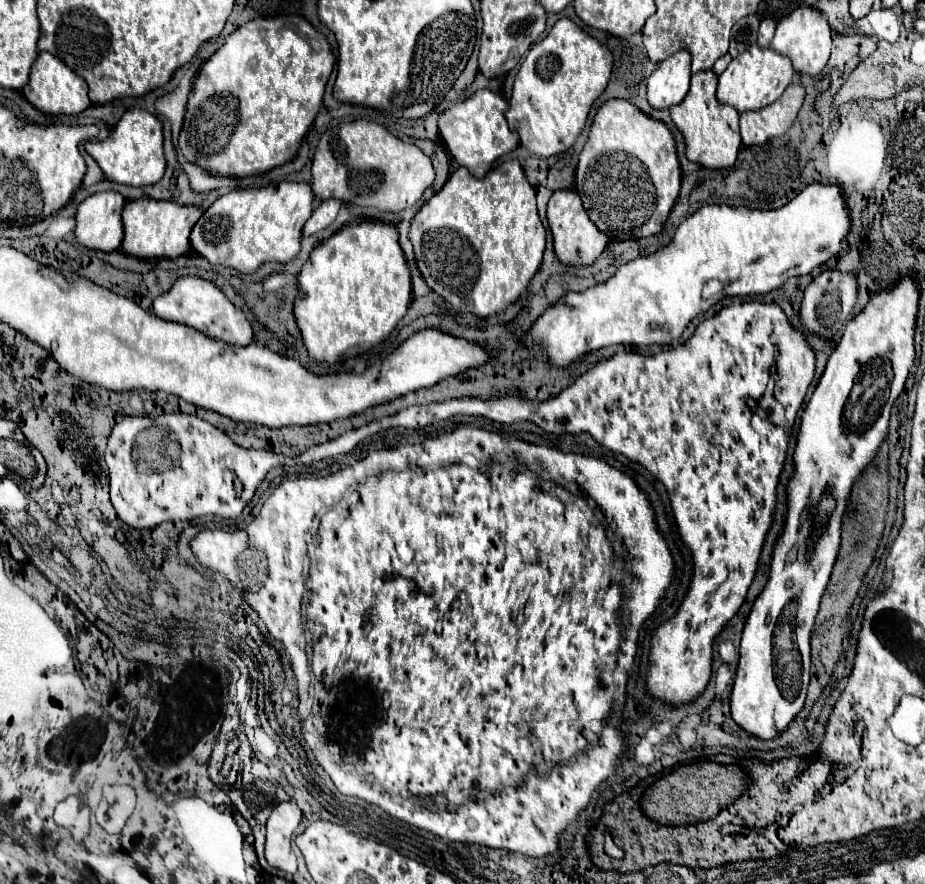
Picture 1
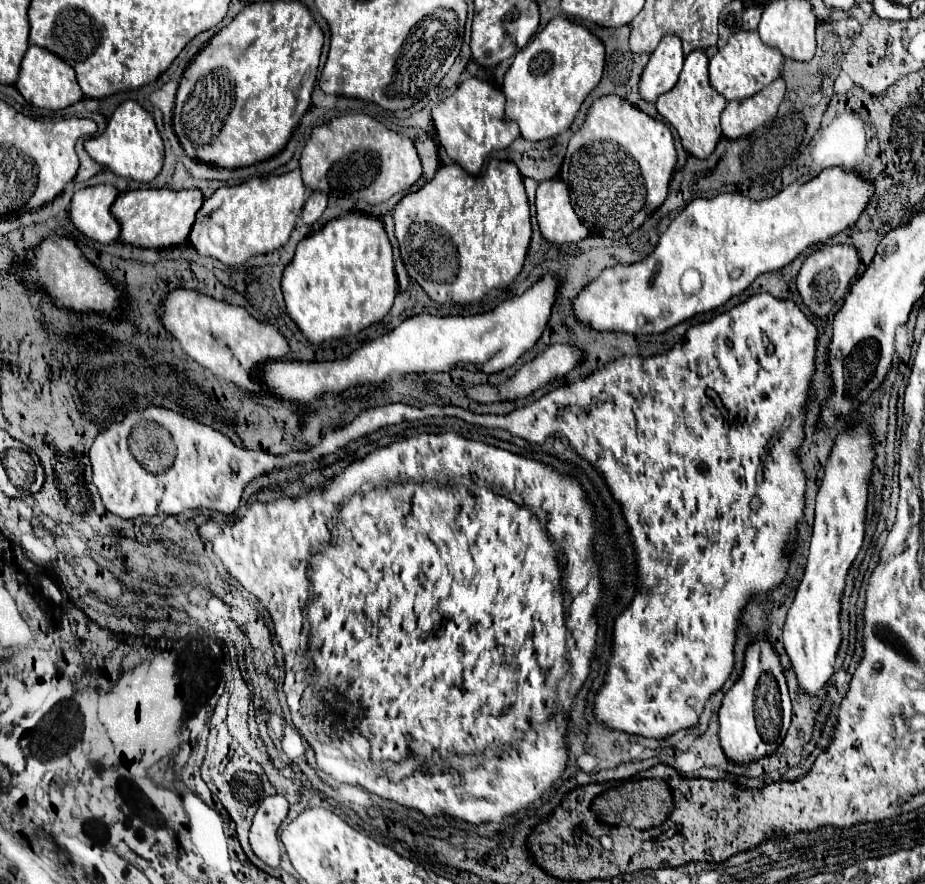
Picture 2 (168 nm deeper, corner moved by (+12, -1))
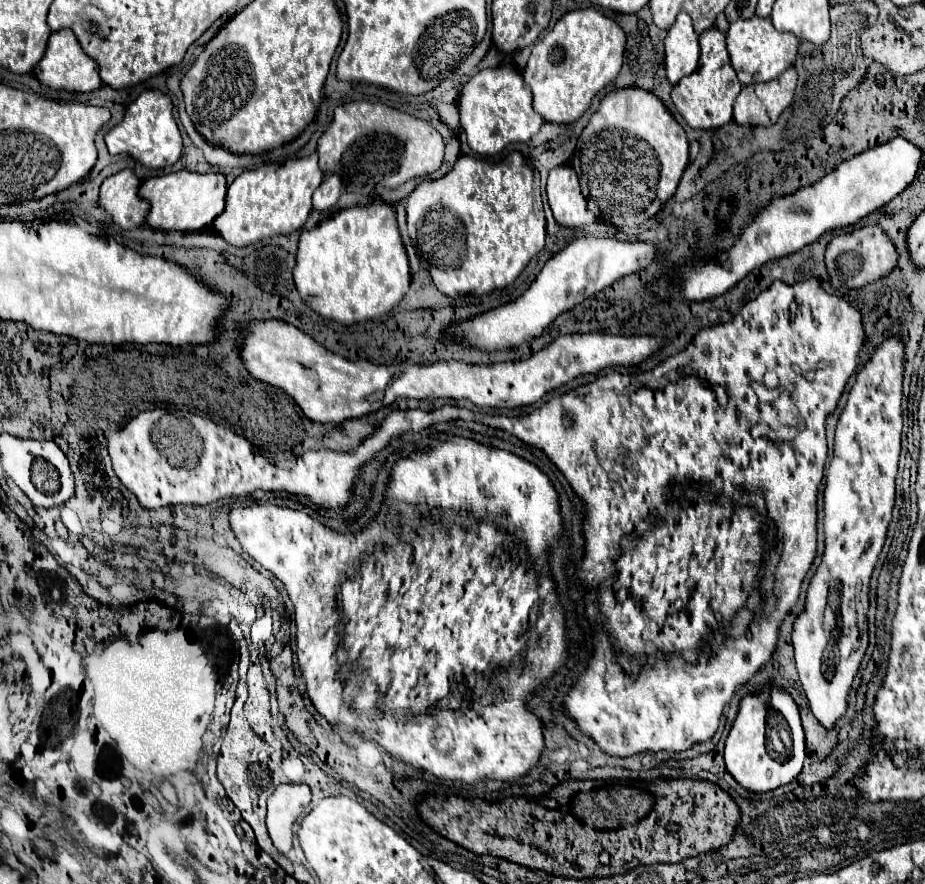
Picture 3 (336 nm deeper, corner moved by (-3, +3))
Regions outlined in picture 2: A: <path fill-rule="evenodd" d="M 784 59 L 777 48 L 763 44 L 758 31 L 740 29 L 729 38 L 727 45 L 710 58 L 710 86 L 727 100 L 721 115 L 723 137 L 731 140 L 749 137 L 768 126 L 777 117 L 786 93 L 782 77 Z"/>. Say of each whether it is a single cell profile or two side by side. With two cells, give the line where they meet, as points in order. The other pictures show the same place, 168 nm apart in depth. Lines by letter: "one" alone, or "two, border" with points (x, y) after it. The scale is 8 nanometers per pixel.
A: two, border (781, 77), (777, 77), (755, 95), (740, 100), (733, 99), (727, 101)

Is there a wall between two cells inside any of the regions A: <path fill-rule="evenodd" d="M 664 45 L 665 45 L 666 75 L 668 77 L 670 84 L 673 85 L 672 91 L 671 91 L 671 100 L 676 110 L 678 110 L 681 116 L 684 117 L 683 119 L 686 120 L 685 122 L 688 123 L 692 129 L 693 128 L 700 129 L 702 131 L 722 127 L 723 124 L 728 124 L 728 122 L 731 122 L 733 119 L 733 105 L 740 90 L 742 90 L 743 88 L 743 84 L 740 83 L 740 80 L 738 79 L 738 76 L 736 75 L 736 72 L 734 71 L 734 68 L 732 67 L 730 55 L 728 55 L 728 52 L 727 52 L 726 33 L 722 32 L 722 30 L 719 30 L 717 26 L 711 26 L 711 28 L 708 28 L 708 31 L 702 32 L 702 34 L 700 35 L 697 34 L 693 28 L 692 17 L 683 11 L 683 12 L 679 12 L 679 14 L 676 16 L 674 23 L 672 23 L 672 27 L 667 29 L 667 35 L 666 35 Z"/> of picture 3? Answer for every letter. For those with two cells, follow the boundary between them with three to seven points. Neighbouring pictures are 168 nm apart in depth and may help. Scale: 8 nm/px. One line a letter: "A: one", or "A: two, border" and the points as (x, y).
A: two, border (699, 35), (700, 55), (697, 66), (689, 74), (684, 75), (672, 84)

